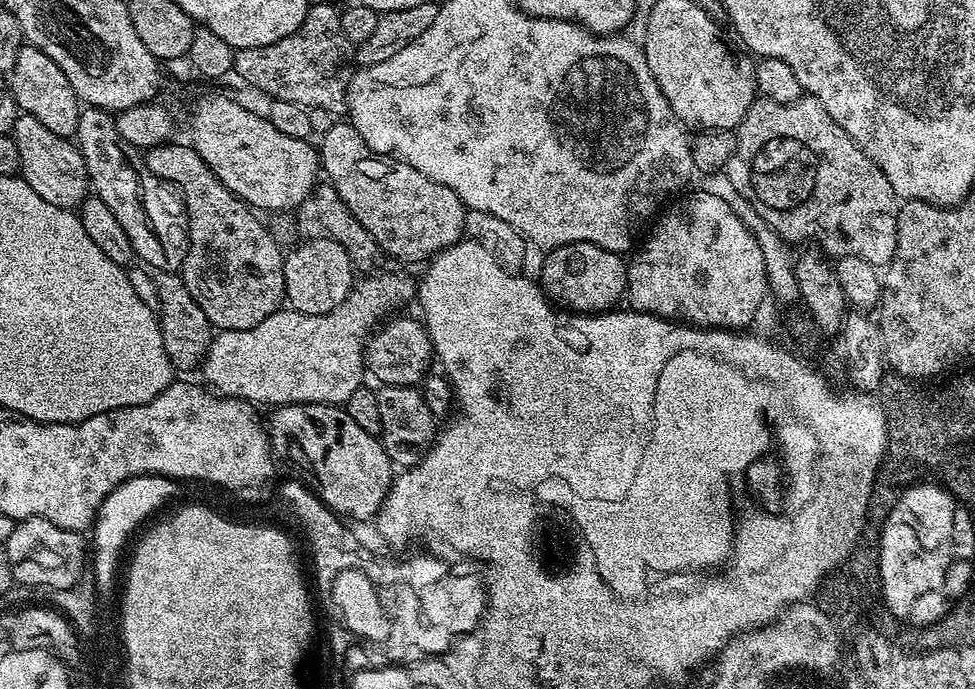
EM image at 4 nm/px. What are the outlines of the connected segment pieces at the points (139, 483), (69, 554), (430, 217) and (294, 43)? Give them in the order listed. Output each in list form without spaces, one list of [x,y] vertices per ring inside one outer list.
[[[132,476],[122,482],[111,494],[105,498],[96,513],[94,527],[91,529],[90,548],[96,553],[91,553],[90,564],[96,567],[96,588],[102,595],[108,596],[116,584],[116,563],[120,560],[120,551],[128,540],[128,535],[147,518],[151,512],[156,512],[175,494],[178,488],[177,481],[170,476]]]
[[[35,516],[21,520],[10,534],[6,551],[12,567],[12,579],[17,585],[24,585],[33,590],[52,588],[51,590],[75,589],[76,579],[86,568],[86,540],[79,532],[54,526],[54,522]]]
[[[343,123],[330,125],[324,132],[324,141],[318,144],[322,172],[327,183],[332,184],[334,190],[338,190],[338,194],[342,194],[342,202],[350,206],[354,218],[358,218],[358,222],[362,222],[362,226],[370,230],[374,242],[378,242],[385,257],[393,256],[396,260],[427,262],[442,250],[459,242],[465,235],[464,214],[466,209],[464,203],[458,198],[458,194],[450,190],[450,186],[442,186],[426,178],[426,174],[418,174],[418,170],[414,170],[414,166],[406,162],[371,152],[366,142],[358,134],[358,130],[354,130],[352,123]]]
[[[313,3],[308,10],[308,16],[286,38],[274,42],[270,46],[254,46],[253,48],[241,48],[236,52],[234,65],[235,75],[240,75],[252,88],[265,92],[272,100],[282,102],[294,102],[298,106],[320,112],[343,113],[348,107],[348,87],[352,81],[354,71],[354,46],[346,38],[342,30],[341,9],[332,4]]]

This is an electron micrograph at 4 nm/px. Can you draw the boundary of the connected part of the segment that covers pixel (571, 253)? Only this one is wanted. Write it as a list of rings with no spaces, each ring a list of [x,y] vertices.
[[[590,242],[558,246],[547,253],[538,283],[553,304],[569,312],[599,313],[615,309],[628,287],[628,264],[619,252],[602,250]]]

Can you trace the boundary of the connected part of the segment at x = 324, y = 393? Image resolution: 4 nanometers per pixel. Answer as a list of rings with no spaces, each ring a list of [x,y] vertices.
[[[372,274],[353,283],[342,306],[330,314],[307,316],[281,310],[250,330],[217,331],[204,355],[203,383],[211,391],[247,400],[253,406],[268,404],[334,404],[343,406],[362,386],[366,365],[364,349],[374,329],[404,304],[408,284],[400,276]]]

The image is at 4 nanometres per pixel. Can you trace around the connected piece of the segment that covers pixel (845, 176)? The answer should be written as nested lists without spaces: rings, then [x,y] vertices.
[[[803,95],[798,102],[790,104],[782,104],[773,100],[757,98],[753,100],[750,110],[746,110],[746,114],[740,120],[738,127],[735,129],[736,149],[730,158],[726,173],[734,187],[746,201],[754,206],[755,210],[769,224],[769,226],[777,233],[777,235],[787,241],[789,245],[795,246],[803,240],[813,240],[813,245],[818,246],[819,251],[823,252],[825,257],[839,258],[841,256],[857,256],[862,258],[862,262],[870,262],[877,268],[883,269],[894,258],[894,250],[896,249],[896,231],[898,230],[898,210],[902,203],[897,196],[894,186],[890,186],[890,182],[886,182],[886,174],[882,174],[882,170],[878,170],[876,163],[872,161],[859,146],[850,139],[846,134],[846,130],[842,130],[842,126],[838,126],[838,122],[834,122],[834,118],[830,118],[830,114],[826,114],[826,106],[822,106],[822,102],[818,102],[810,95]]]

